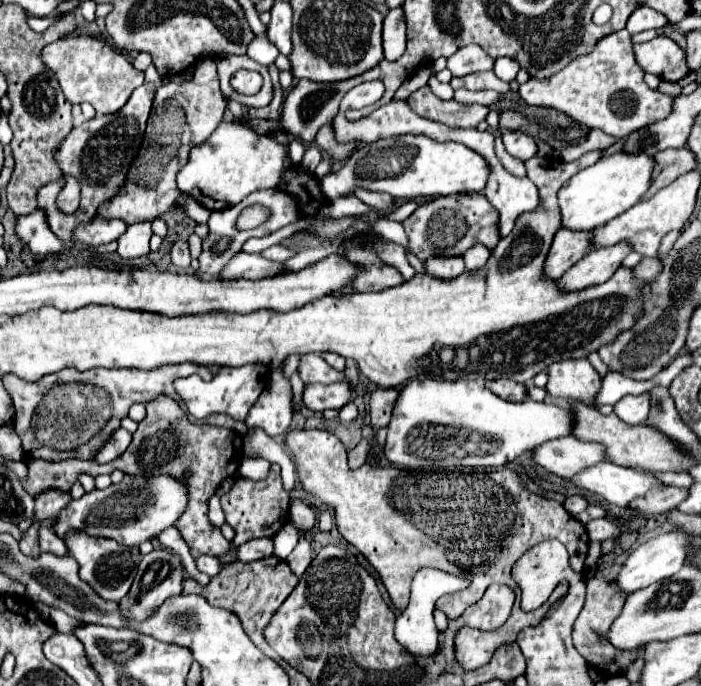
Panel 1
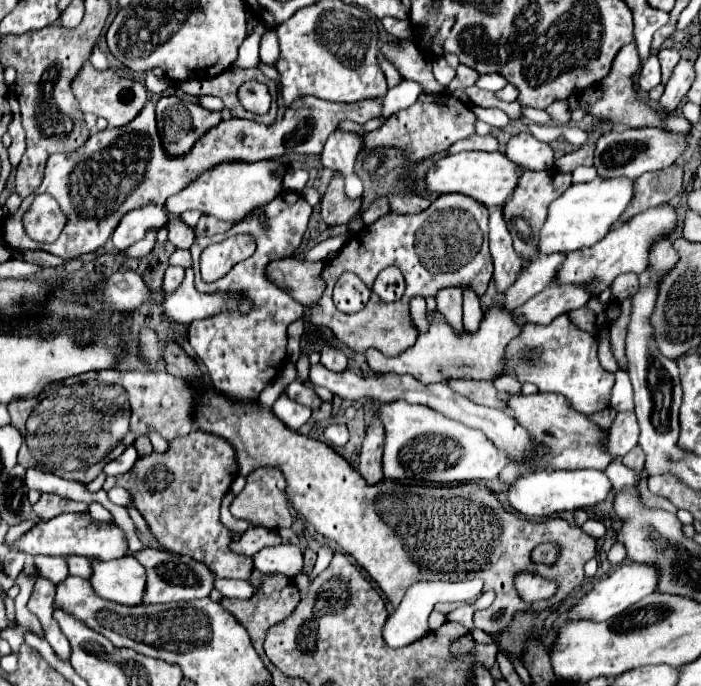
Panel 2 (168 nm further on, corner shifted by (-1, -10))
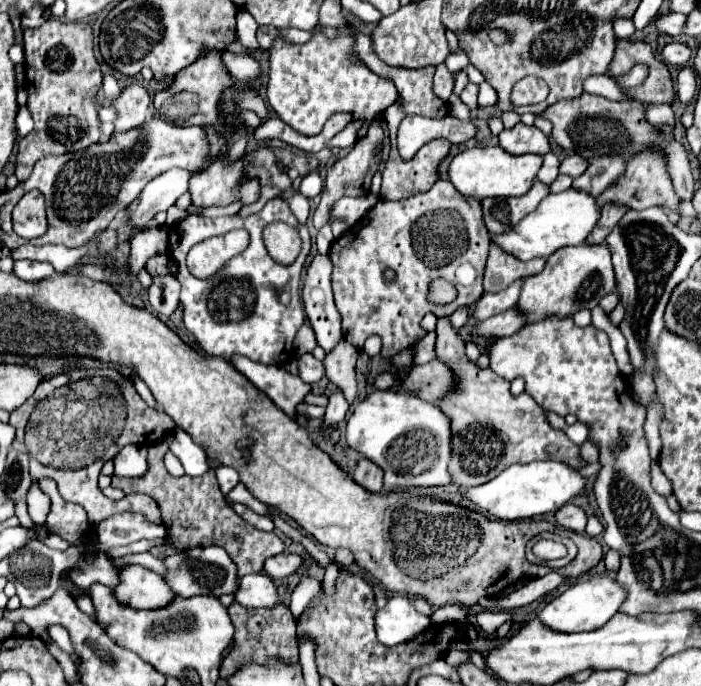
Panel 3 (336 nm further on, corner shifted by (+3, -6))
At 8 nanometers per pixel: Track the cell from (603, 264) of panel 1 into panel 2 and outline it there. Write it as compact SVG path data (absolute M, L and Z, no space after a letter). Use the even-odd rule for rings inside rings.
M547 286L543 292L527 300L523 306L513 310L515 324L549 324L559 314L573 312L589 302L583 286Z

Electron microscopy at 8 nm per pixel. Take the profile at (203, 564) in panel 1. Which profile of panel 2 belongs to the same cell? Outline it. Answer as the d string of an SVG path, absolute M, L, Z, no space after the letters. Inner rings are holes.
M217 578L215 580L215 588L221 590L227 598L239 598L239 600L247 600L255 594L255 586L245 582L245 580L223 580L223 578Z

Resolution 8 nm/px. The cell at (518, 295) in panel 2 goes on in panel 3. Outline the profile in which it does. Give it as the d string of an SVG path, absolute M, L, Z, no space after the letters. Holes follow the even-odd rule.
M525 278L515 280L511 286L507 286L505 290L497 292L497 294L483 294L481 300L479 300L479 302L475 304L475 308L473 308L473 316L475 316L477 320L487 320L487 318L491 318L493 314L499 314L499 312L515 306L517 300L519 300L519 290L521 290L521 286L523 286L523 280L525 280Z

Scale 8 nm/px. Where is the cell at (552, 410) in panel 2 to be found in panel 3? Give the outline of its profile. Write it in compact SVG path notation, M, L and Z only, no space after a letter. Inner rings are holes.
M449 316L437 318L435 350L439 360L451 364L451 370L459 374L459 392L439 404L453 424L453 458L449 470L455 484L479 486L511 464L529 464L535 460L557 460L575 468L587 466L579 454L579 446L563 430L551 428L543 408L527 392L511 396L505 378L499 378L491 368L481 370L465 358L463 338L451 326Z

